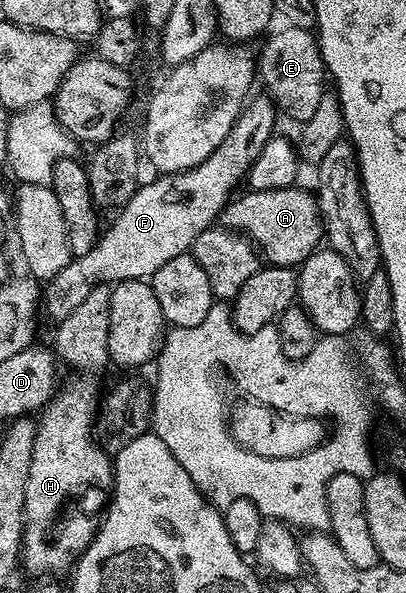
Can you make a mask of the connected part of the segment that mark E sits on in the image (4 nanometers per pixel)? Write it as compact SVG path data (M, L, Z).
M282 26L279 32L273 32L265 37L267 40L262 53L257 53L257 79L266 87L263 88L265 95L274 101L275 109L281 115L283 112L290 120L305 122L312 118L321 96L328 90L328 73L322 61L322 52L311 29Z

